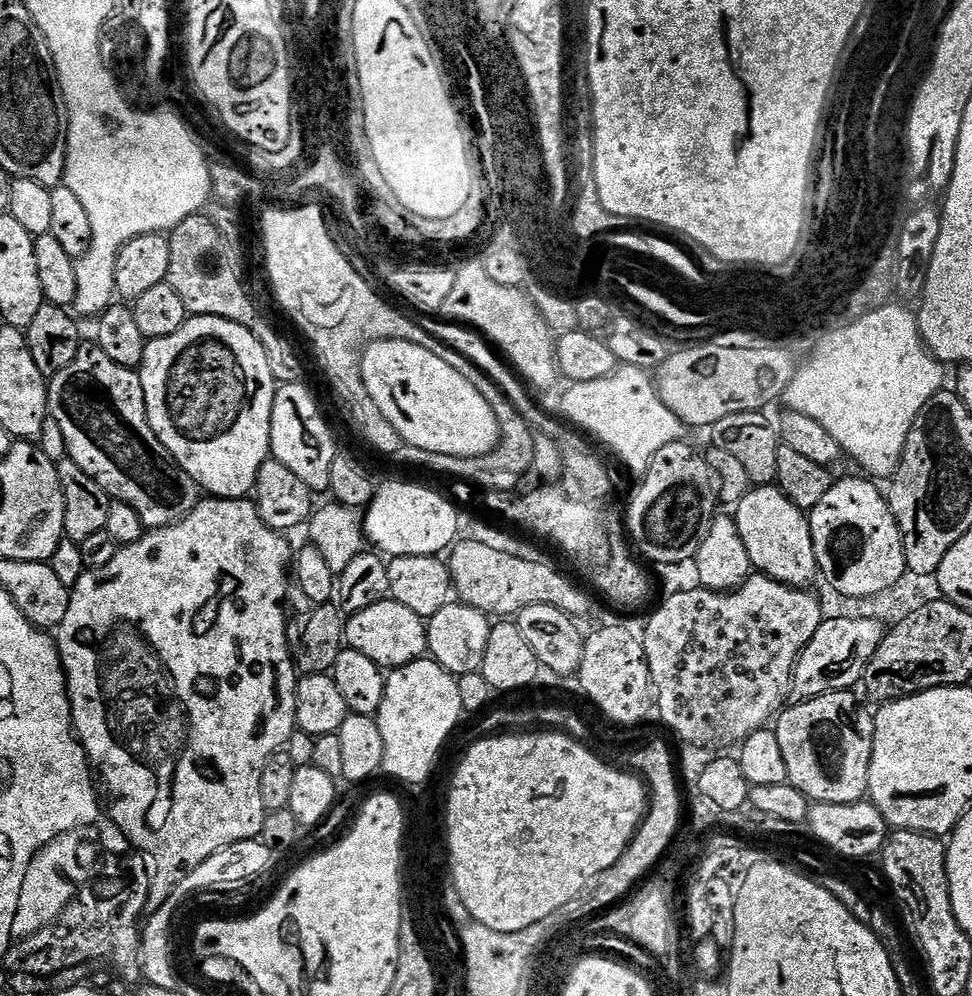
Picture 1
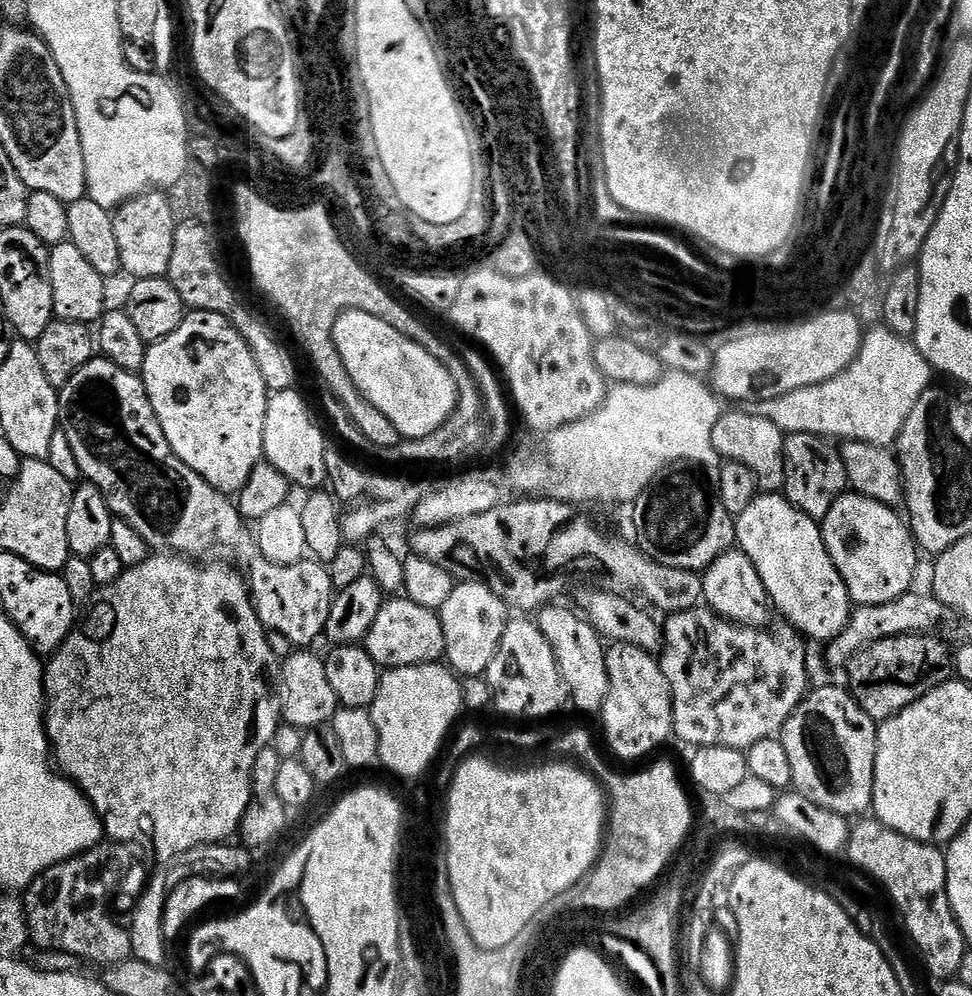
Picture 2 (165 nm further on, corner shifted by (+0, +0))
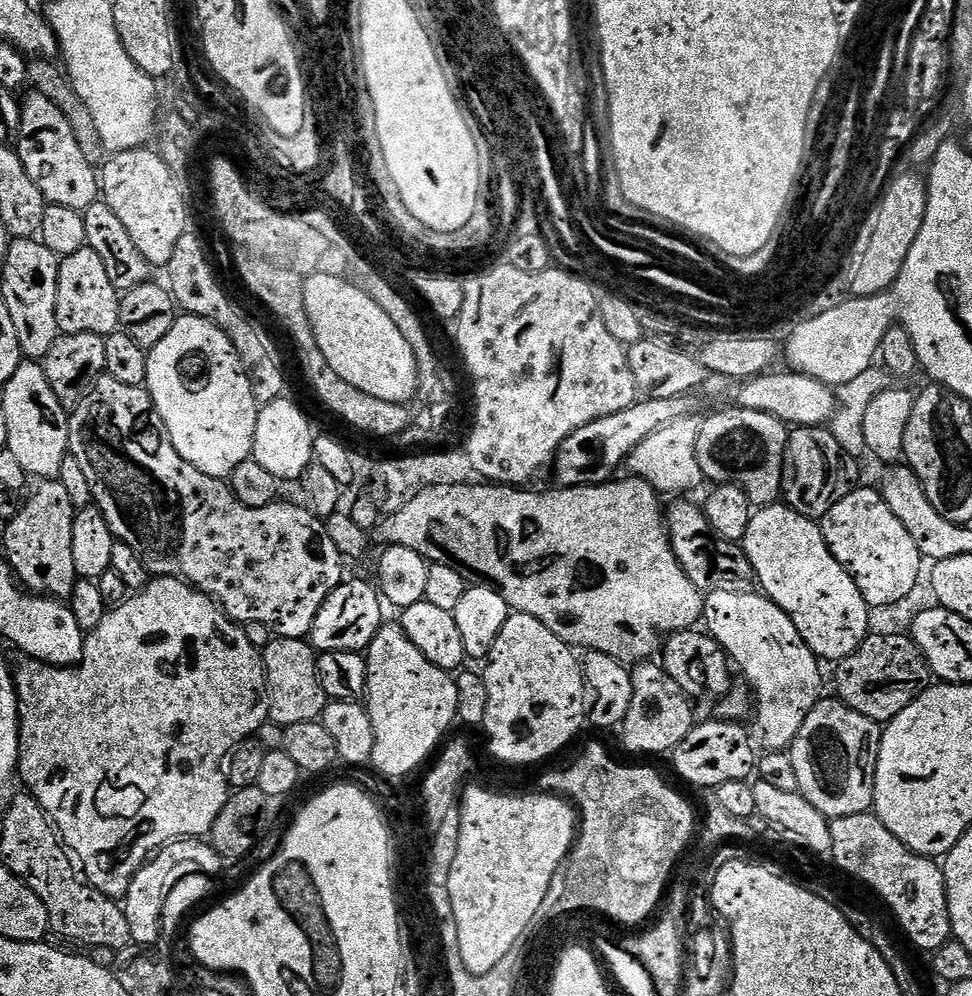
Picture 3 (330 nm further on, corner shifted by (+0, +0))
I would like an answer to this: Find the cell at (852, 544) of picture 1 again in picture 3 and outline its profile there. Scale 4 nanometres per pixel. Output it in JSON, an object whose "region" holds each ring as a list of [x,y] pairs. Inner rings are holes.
{"region":[[[857,486],[825,514],[822,521],[824,541],[836,561],[855,578],[869,609],[903,605],[918,582],[920,551],[914,546],[914,538],[906,526],[894,518],[879,491],[875,487],[864,487]]]}

